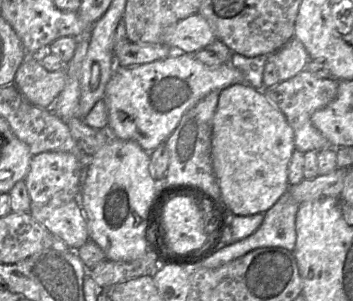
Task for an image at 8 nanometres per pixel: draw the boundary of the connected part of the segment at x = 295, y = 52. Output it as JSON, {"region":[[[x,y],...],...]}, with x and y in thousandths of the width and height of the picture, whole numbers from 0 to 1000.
{"region":[[[836,126],[773,176],[773,206],[785,223],[793,272],[830,259],[861,233],[875,199],[864,156]]]}

